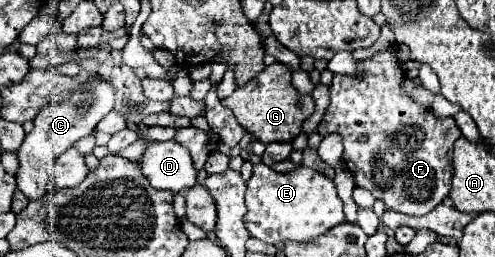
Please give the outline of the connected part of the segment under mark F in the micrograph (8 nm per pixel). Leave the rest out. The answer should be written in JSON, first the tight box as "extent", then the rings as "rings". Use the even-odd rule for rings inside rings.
{"extent":[318,47,462,215],"rings":[[[394,47],[390,49],[382,49],[378,53],[374,53],[370,59],[364,59],[364,61],[358,61],[360,67],[358,67],[358,73],[356,75],[334,75],[332,83],[330,83],[330,105],[324,113],[324,119],[320,121],[318,125],[318,133],[320,135],[326,135],[326,133],[340,133],[342,135],[342,143],[344,143],[344,165],[346,169],[354,175],[354,181],[358,187],[364,187],[368,189],[376,199],[384,201],[388,209],[392,211],[398,211],[398,213],[406,213],[406,215],[424,215],[428,211],[432,211],[438,203],[442,203],[442,199],[448,195],[448,189],[450,189],[450,179],[452,179],[452,145],[458,137],[462,137],[456,121],[452,117],[434,117],[434,113],[422,105],[418,105],[410,95],[406,95],[402,91],[402,81],[404,81],[404,71],[402,71],[402,65],[398,61],[398,51]]]}

